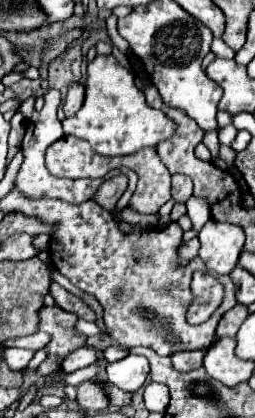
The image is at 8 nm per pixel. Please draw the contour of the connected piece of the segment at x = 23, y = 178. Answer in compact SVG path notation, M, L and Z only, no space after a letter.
M48 89L44 99L46 99L46 103L44 103L44 107L42 107L40 111L34 109L34 97L28 97L28 99L22 103L22 107L20 107L22 115L26 117L26 135L24 135L24 141L22 141L24 163L22 163L20 173L18 173L18 179L16 179L18 191L20 191L24 197L28 197L28 199L62 199L62 201L66 201L66 203L77 205L84 203L84 201L90 201L90 197L94 197L94 193L98 191L98 185L102 185L102 181L112 178L114 174L124 173L124 175L128 177L128 189L126 189L124 195L118 199L113 215L116 221L118 221L120 230L123 233L130 233L130 225L121 218L116 217L115 214L128 205L128 201L130 201L130 197L132 197L132 193L134 193L134 189L136 189L136 179L138 179L136 173L130 171L130 169L126 169L126 167L122 167L122 169L110 171L105 177L100 179L82 178L78 179L78 181L70 181L70 179L52 177L52 175L48 173L48 169L44 167L44 151L46 151L56 139L60 139L60 137L64 135L64 133L62 133L62 125L60 125L60 121L58 121L58 117L56 117L56 111L58 111L58 105L60 105L60 91L58 91L58 89Z

